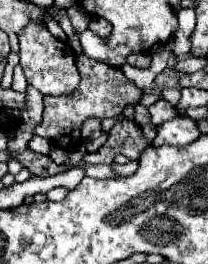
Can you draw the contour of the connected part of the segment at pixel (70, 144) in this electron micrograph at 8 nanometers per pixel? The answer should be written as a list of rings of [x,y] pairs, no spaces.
[[[84,54],[76,56],[76,68],[80,74],[80,84],[74,92],[64,96],[44,96],[44,118],[34,128],[34,136],[42,136],[54,142],[56,148],[62,148],[66,152],[74,152],[80,146],[82,140],[82,124],[88,118],[116,118],[122,114],[126,104],[138,104],[142,90],[132,84],[120,68],[112,68],[100,60],[92,60]]]

